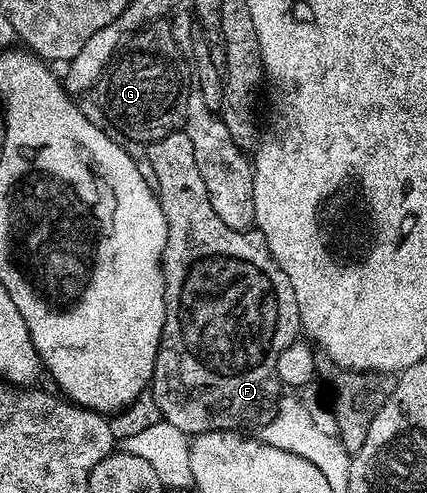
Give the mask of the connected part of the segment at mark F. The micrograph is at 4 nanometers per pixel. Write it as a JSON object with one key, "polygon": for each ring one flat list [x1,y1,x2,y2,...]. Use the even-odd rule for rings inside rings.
{"polygon":[[185,130,168,133,168,137,157,139,155,143,147,146,148,161,152,161,152,170,156,173,156,194,158,203,168,225,168,237,166,248,162,254,162,280,166,286,166,320,162,330,162,340,156,353,154,362,154,378,152,380,152,396,158,407,159,416,165,422,176,425,176,429,185,431,191,436,202,434,203,431,232,431,235,429,250,429,253,423,261,424,271,418,275,410,274,402,278,399,278,359,295,342,300,335,300,320,298,306,296,305,296,293,292,289,292,281,280,269,280,265,274,260,274,255,268,249,266,238,257,230,237,231,228,229,220,217,216,217,216,209,212,209,212,201,208,201,208,189,204,189,204,177,200,175,200,169,196,165,196,153]]}

